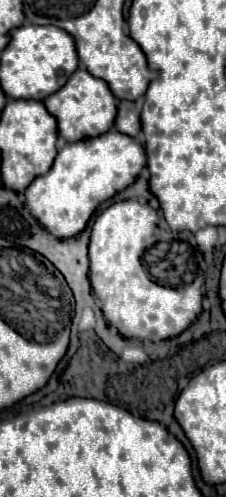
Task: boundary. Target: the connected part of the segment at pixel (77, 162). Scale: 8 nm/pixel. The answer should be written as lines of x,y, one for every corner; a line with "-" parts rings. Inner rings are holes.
110,129
98,137
64,143
54,159
52,169
46,175
36,177
26,189
26,205
50,233
56,233
64,239
74,237
86,227
100,203
136,181
144,165
144,145
116,129

